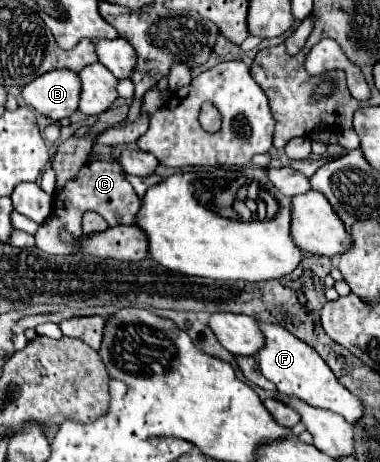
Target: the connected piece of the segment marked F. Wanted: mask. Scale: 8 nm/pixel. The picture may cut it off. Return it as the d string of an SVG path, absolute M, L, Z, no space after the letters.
M261 324L261 330L265 332L265 348L259 352L257 360L259 360L263 376L267 380L271 380L281 394L299 398L305 404L315 406L315 408L337 412L349 424L363 418L361 400L355 394L351 394L345 386L339 384L339 380L335 378L331 368L323 362L323 358L311 346L307 346L303 340L295 338L289 330L285 330L279 324Z

